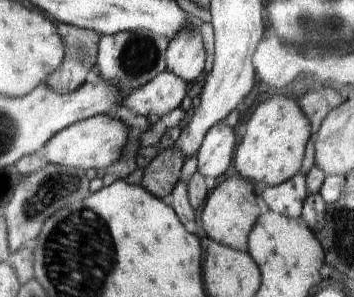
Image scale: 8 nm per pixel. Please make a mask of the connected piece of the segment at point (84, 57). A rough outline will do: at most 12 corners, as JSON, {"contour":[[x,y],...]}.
{"contour":[[62,21],[64,59],[45,83],[70,93],[97,63],[100,35]]}

